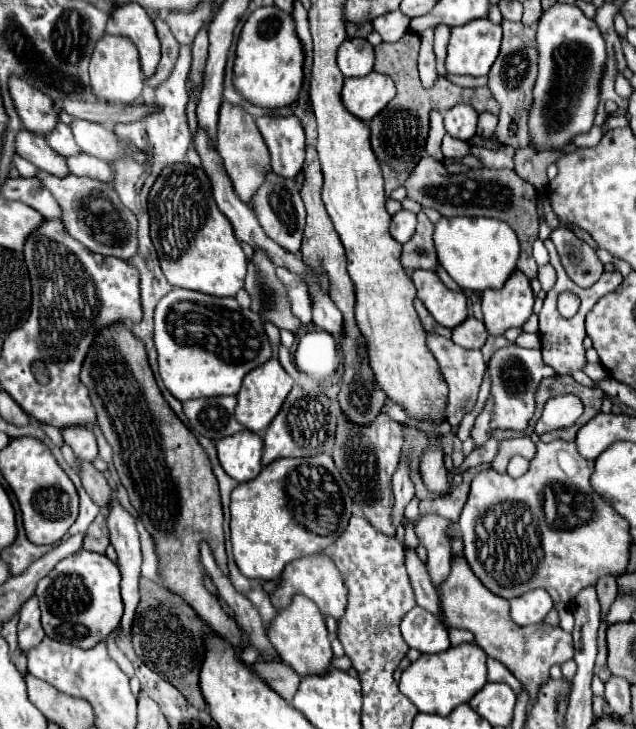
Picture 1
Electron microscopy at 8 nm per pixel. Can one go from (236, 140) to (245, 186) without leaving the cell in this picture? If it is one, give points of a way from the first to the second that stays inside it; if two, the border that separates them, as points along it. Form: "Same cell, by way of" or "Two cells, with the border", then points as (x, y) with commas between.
Same cell, by way of (244, 163)

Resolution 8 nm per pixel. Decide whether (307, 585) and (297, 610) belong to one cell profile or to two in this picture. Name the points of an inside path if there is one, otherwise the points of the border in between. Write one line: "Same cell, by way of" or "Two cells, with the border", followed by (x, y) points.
Two cells, with the border (278, 610), (286, 608), (291, 603), (291, 600), (293, 600), (293, 596), (297, 596), (297, 594), (302, 594), (311, 599), (318, 606), (319, 610)

